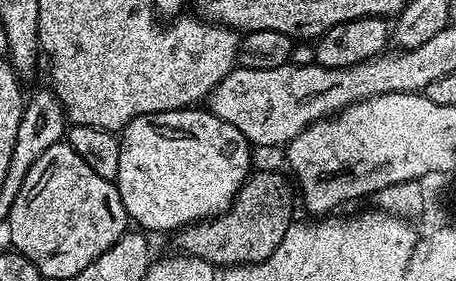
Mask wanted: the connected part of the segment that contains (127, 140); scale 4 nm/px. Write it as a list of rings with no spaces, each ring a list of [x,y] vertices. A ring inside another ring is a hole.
[[[185,108],[163,110],[161,114],[143,114],[130,120],[119,135],[120,155],[118,156],[118,176],[115,184],[129,219],[136,222],[141,231],[173,230],[179,232],[185,226],[195,226],[198,222],[209,221],[231,206],[240,187],[248,181],[253,169],[253,147],[248,139],[214,116],[207,108]]]

